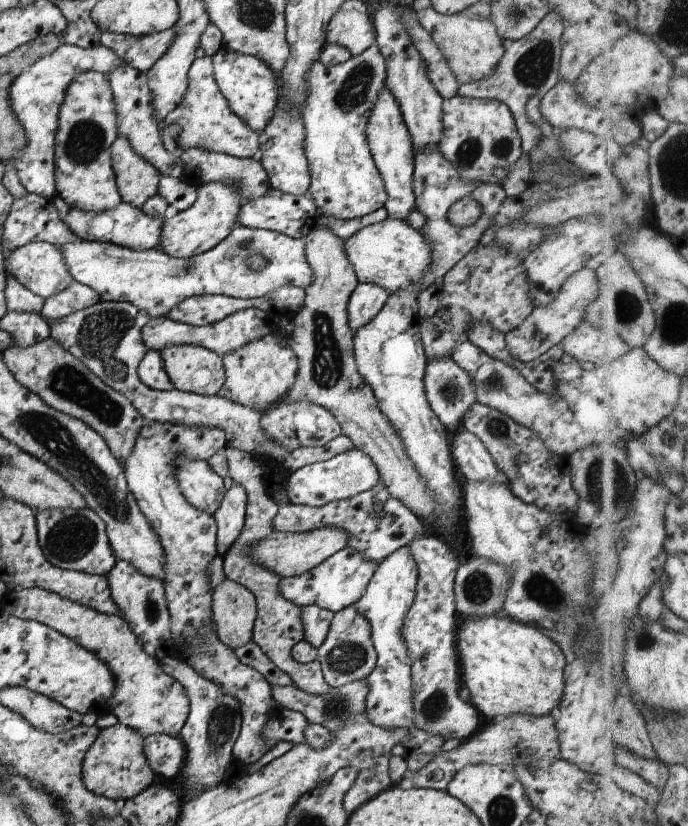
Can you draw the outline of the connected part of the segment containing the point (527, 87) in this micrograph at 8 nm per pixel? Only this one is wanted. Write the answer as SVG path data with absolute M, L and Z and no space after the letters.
M550 11L524 38L506 45L504 54L500 57L495 73L482 77L477 81L459 85L459 95L473 99L496 99L505 102L515 116L515 123L521 136L522 154L508 169L508 174L502 182L507 197L513 197L530 188L532 172L529 154L540 142L542 131L530 123L526 117L526 102L532 96L542 98L557 82L561 63L561 36L564 30L560 15Z

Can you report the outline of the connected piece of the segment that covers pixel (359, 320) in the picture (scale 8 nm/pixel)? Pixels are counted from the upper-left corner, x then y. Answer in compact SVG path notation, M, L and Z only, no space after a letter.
M359 282L347 304L351 329L356 332L361 326L372 320L385 305L388 295L389 292L383 286Z

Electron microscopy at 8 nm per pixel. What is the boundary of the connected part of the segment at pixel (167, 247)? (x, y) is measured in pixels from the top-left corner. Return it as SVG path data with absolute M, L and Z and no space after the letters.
M206 183L197 188L197 195L196 202L190 208L162 223L158 246L171 257L187 259L205 253L220 244L237 224L242 200L236 187L223 183Z

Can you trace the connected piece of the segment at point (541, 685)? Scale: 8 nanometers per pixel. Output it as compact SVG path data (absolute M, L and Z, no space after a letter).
M494 613L483 617L466 617L459 622L455 634L463 687L470 692L470 702L482 714L494 718L518 713L544 716L559 705L563 695L565 666L564 653L541 628L511 619L506 614Z

